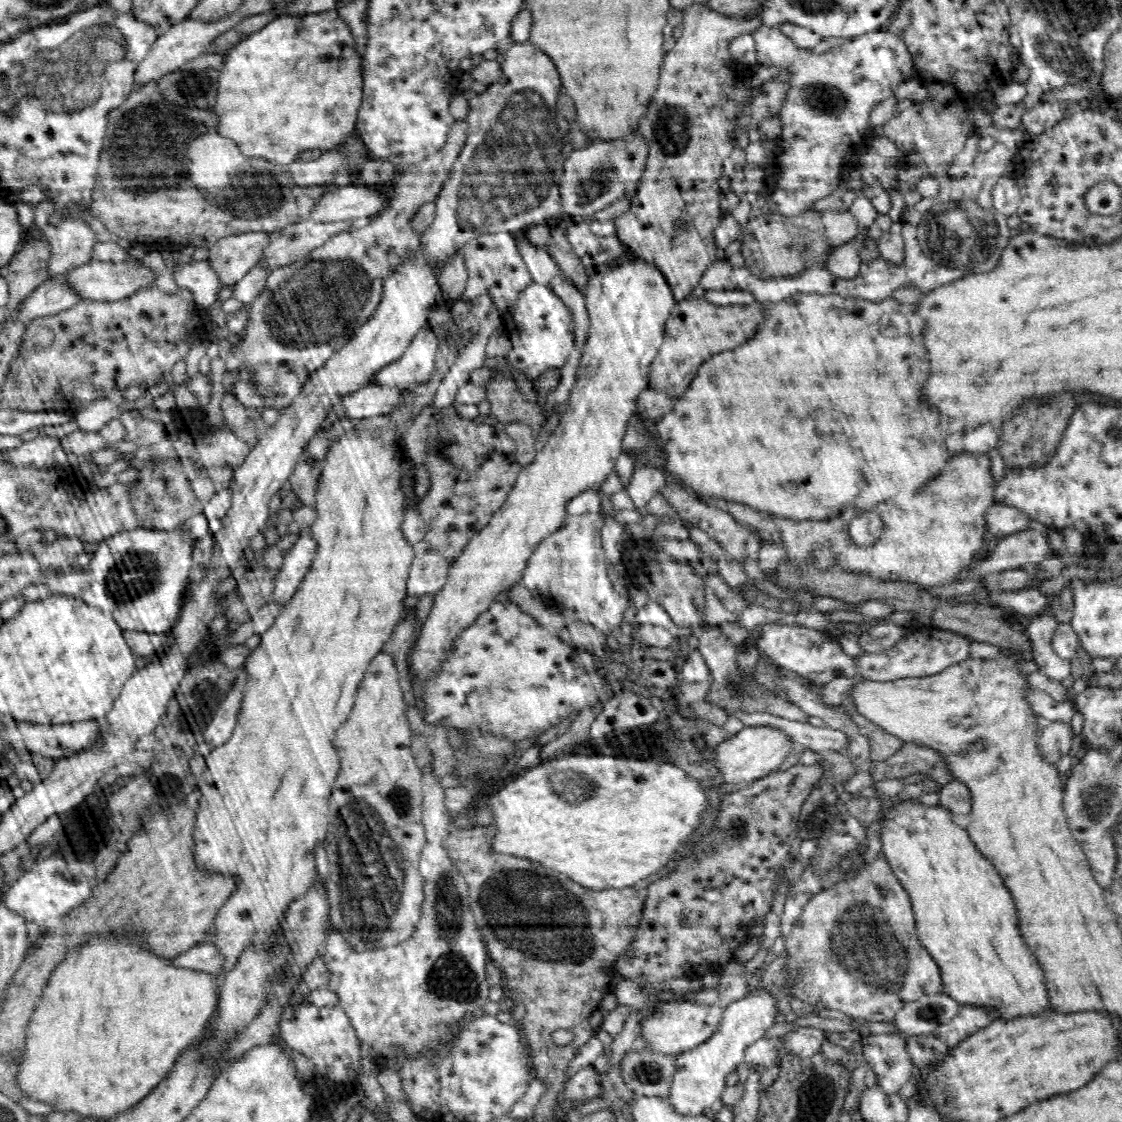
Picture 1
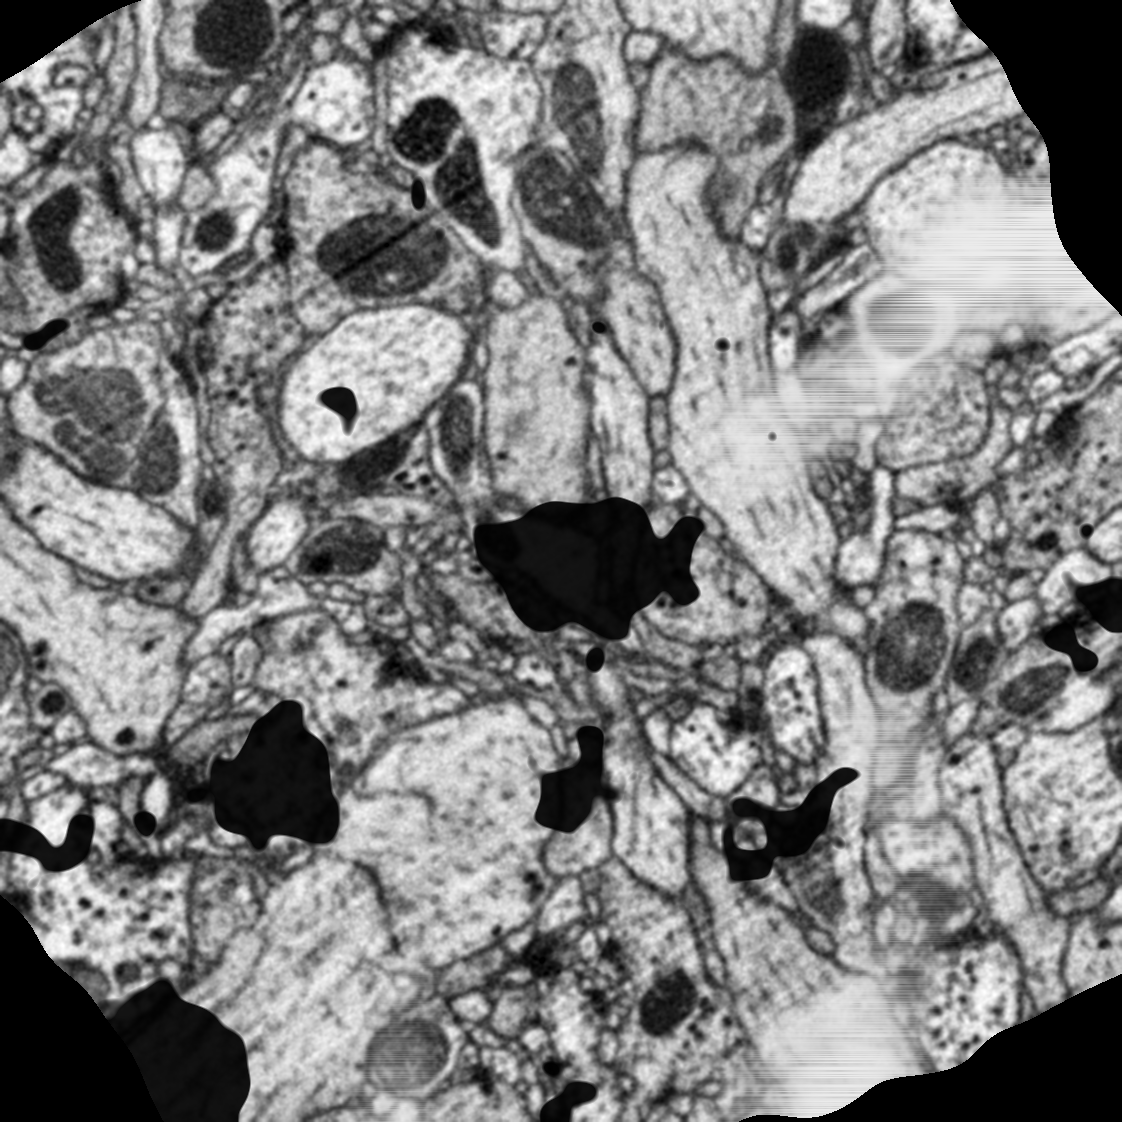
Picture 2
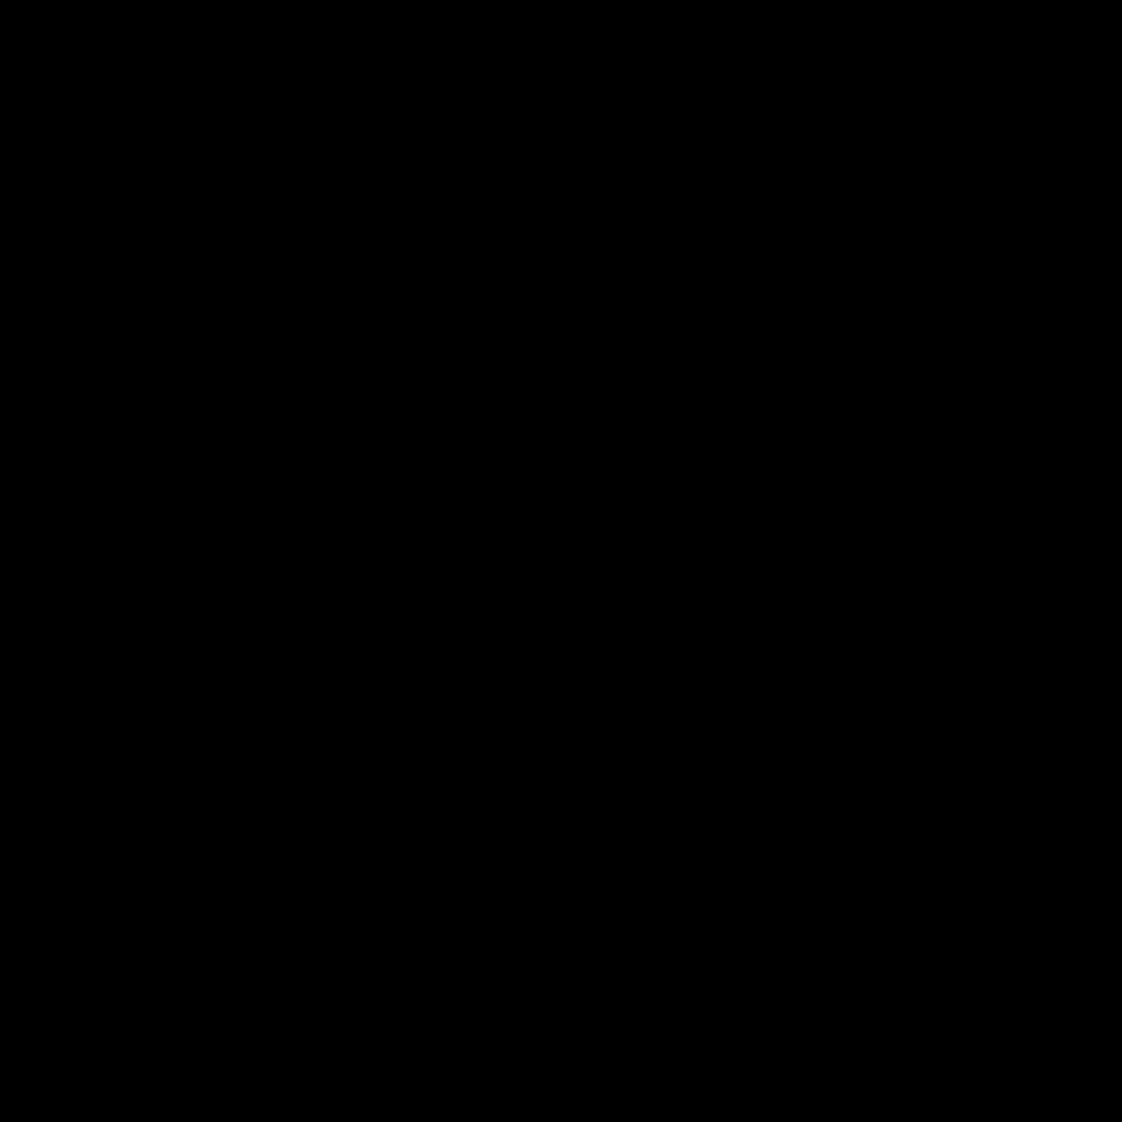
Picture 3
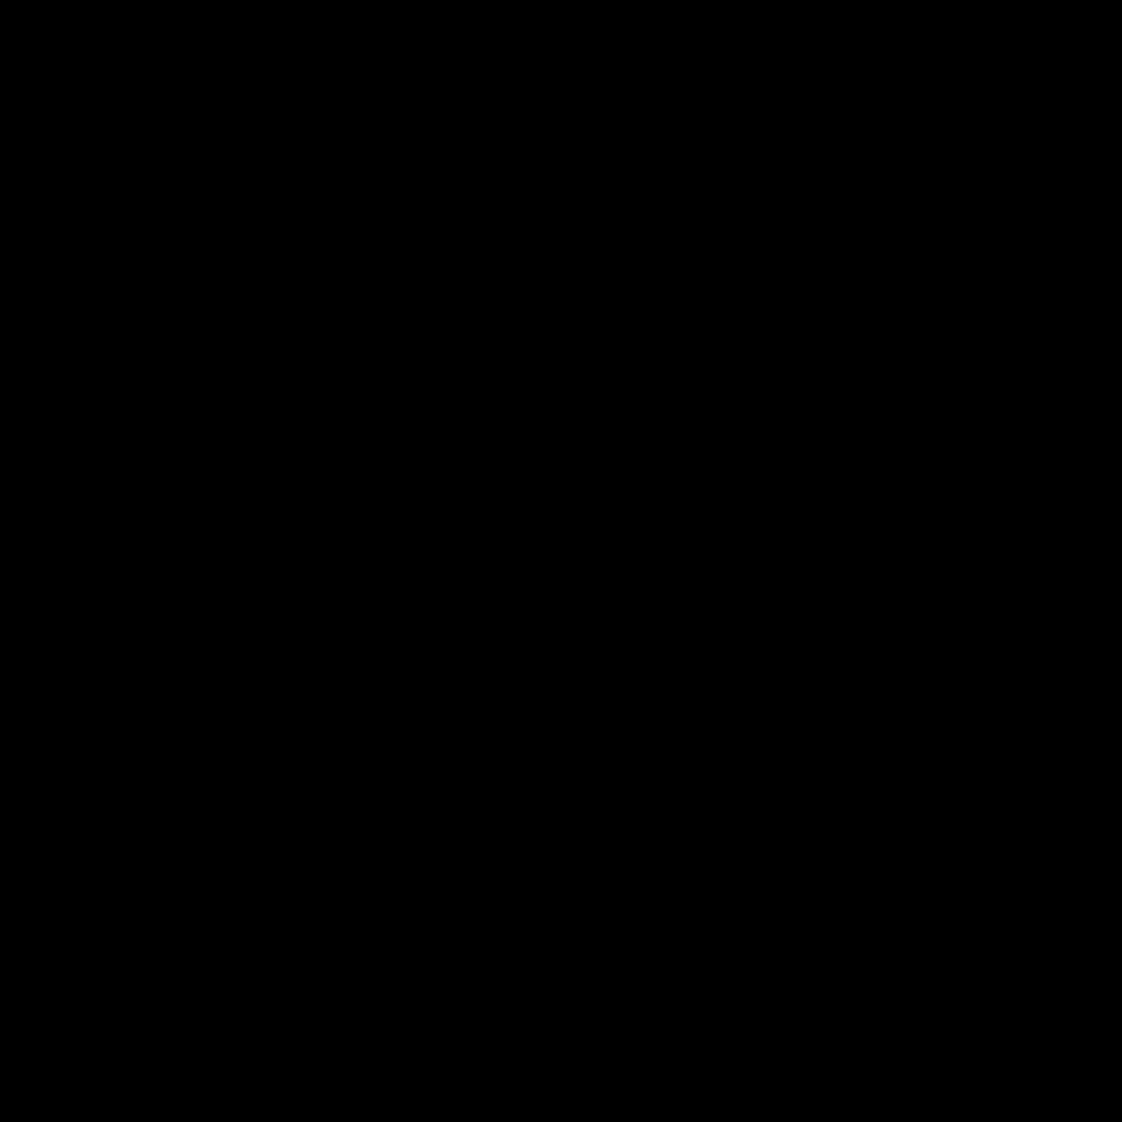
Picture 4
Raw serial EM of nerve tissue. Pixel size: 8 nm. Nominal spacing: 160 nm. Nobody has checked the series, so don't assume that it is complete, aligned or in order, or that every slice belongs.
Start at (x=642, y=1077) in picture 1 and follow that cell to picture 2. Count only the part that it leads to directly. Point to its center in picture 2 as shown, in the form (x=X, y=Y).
(x=197, y=188)

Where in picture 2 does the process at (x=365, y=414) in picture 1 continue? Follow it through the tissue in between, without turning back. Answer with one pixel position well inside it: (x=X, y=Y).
(x=858, y=561)

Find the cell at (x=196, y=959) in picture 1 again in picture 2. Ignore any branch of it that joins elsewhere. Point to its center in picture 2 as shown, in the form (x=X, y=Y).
(x=638, y=47)

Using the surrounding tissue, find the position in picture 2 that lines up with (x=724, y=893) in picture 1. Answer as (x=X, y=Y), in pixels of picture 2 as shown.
(x=244, y=371)

